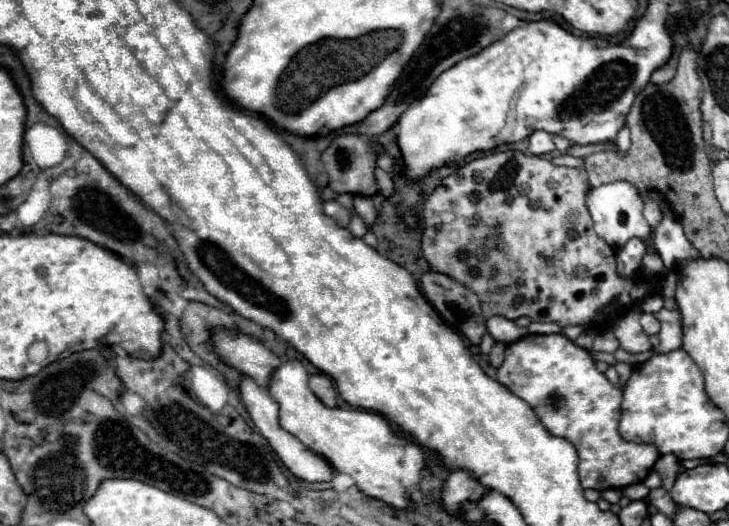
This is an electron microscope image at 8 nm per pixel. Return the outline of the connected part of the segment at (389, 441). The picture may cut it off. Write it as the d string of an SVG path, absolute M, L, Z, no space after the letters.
M292 359L274 369L268 393L280 403L280 425L296 435L308 449L326 457L340 473L348 473L366 495L382 499L394 509L408 507L408 495L420 489L430 493L432 499L440 499L444 483L426 469L420 445L394 433L390 423L378 413L326 407L308 387L308 373L300 361Z

